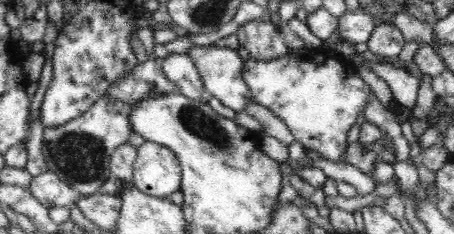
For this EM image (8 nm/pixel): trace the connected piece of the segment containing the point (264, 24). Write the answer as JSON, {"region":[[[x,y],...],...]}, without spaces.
{"region":[[[268,18],[248,21],[238,29],[237,37],[255,60],[276,59],[289,51],[284,34]]]}

